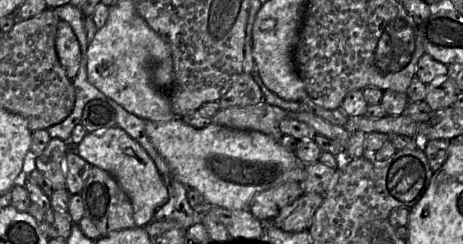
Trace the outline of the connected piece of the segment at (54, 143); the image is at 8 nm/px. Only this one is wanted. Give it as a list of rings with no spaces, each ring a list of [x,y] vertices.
[[[58,138],[49,141],[44,151],[35,158],[35,167],[53,191],[66,189],[65,156],[67,145]]]

